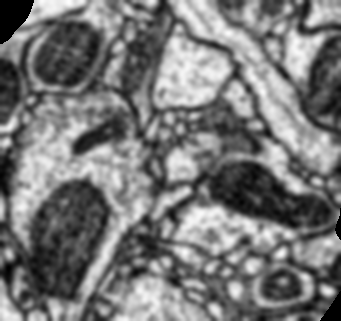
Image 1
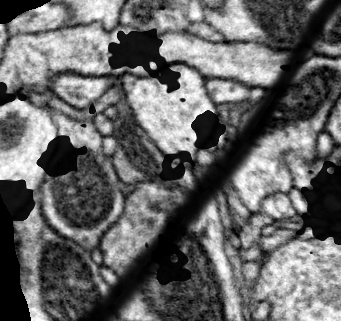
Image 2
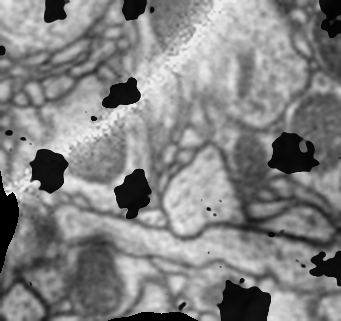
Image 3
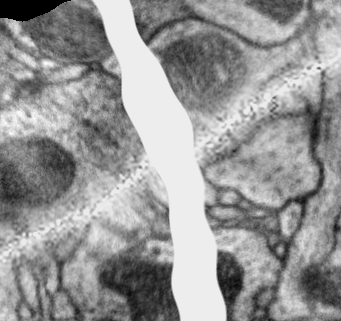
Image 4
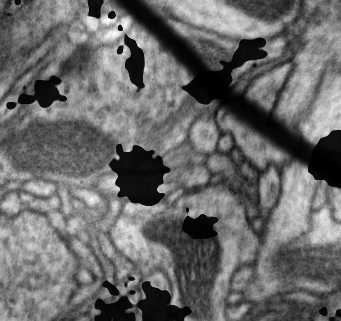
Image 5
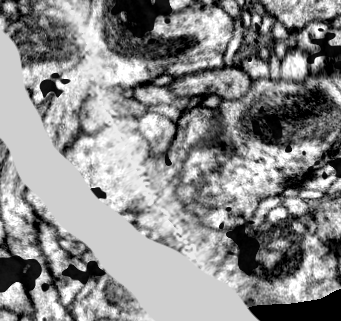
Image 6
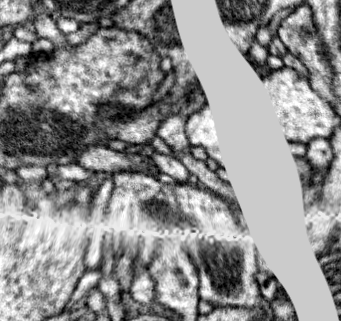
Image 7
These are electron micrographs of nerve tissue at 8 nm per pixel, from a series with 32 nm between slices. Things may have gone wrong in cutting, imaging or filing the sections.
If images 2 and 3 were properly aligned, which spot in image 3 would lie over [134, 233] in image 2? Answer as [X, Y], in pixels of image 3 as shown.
[278, 85]

